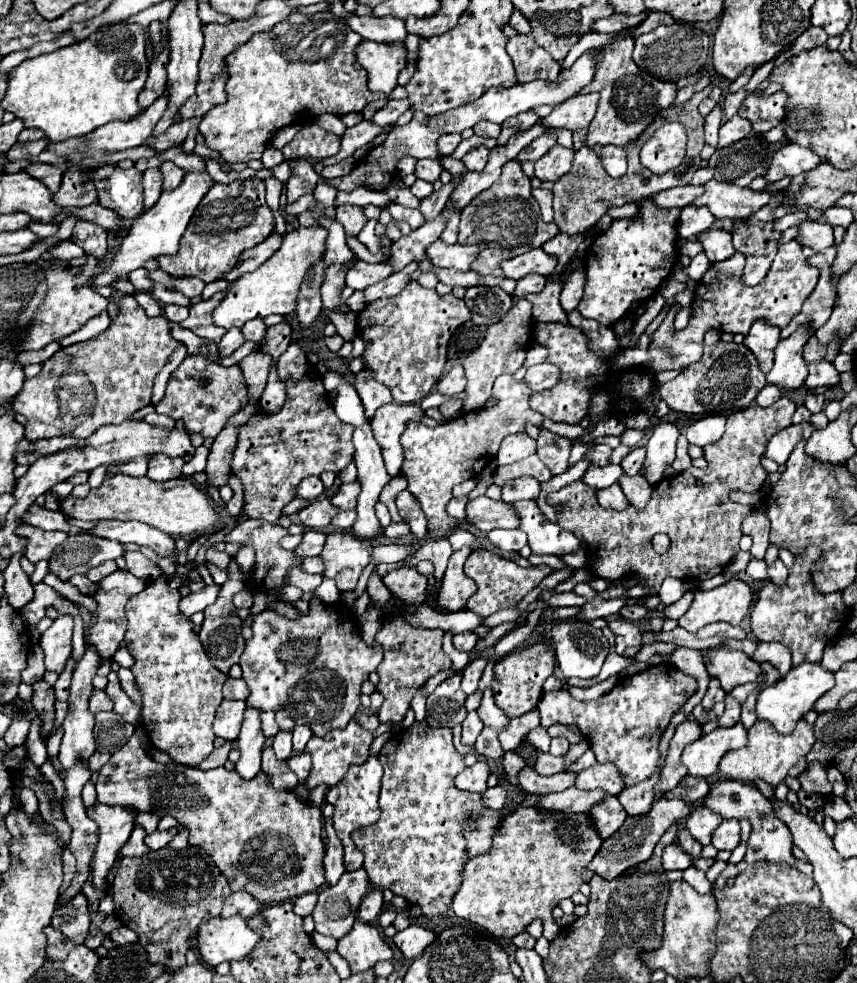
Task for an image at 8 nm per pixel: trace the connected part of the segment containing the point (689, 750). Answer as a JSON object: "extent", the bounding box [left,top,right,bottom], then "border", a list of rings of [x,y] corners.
{"extent":[681,723,747,779],"border":[[[741,723],[727,729],[717,727],[709,735],[687,745],[681,755],[681,763],[687,767],[689,775],[705,779],[717,773],[719,759],[725,753],[741,749],[745,745],[747,745],[747,731]]]}

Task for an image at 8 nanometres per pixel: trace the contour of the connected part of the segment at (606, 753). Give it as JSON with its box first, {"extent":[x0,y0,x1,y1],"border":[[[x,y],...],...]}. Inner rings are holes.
{"extent":[537,663,697,787],"border":[[[659,663],[653,665],[641,673],[635,673],[627,679],[621,679],[607,695],[603,695],[597,701],[577,701],[569,695],[569,691],[551,691],[551,693],[543,693],[537,709],[541,711],[541,725],[549,727],[555,723],[563,723],[563,725],[575,725],[581,729],[583,737],[589,741],[595,757],[599,763],[615,763],[615,767],[619,769],[625,787],[637,785],[653,775],[659,773],[659,739],[663,735],[663,731],[667,729],[671,717],[679,711],[679,707],[697,691],[697,679],[691,675],[685,675],[683,671],[679,671],[675,665],[671,663]]]}

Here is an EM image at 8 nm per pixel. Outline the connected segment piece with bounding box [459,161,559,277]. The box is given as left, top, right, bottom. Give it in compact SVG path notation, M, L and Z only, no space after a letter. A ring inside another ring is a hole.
M507 161L503 165L501 177L489 187L491 191L487 193L487 203L483 205L483 195L467 207L467 211L461 211L461 225L459 225L459 243L463 245L477 245L481 251L471 265L473 271L479 271L481 275L493 275L493 277L503 277L503 271L499 267L501 261L517 257L521 253L527 253L533 247L541 247L547 239L555 237L559 229L555 223L543 225L539 221L539 203L531 195L533 187L529 177L523 173L521 165L517 161ZM487 229L499 229L499 231L487 231Z

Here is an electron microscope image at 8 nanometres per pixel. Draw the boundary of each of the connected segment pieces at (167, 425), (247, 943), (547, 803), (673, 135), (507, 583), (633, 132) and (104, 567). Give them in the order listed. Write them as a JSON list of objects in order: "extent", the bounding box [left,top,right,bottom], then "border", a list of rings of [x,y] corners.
[{"extent":[143,412,175,430],"border":[[[156,412],[146,415],[143,419],[145,422],[152,423],[154,426],[163,427],[167,430],[175,427],[175,421],[166,415],[160,415]]]},{"extent":[199,915,261,967],"border":[[[241,915],[215,917],[199,927],[199,953],[201,959],[217,967],[223,961],[241,961],[261,941],[261,935],[251,931]]]},{"extent":[539,787,609,813],"border":[[[569,787],[561,793],[549,793],[539,799],[539,807],[547,811],[571,811],[571,813],[587,813],[599,801],[603,801],[609,793],[603,789],[583,791],[577,787]]]},{"extent":[641,123,687,175],"border":[[[665,123],[643,145],[641,163],[653,173],[659,173],[659,175],[667,173],[669,169],[675,169],[683,161],[685,145],[687,145],[687,135],[683,125]]]},{"extent":[465,551,551,617],"border":[[[479,551],[471,553],[465,561],[465,573],[477,583],[477,593],[469,599],[469,609],[487,617],[499,609],[509,609],[517,601],[521,601],[543,577],[551,573],[549,567],[531,567],[531,569],[521,569],[517,563],[507,561],[495,553],[489,551]]]},{"extent":[579,37,677,147],"border":[[[625,37],[619,41],[613,41],[611,45],[603,47],[599,55],[595,55],[597,65],[595,65],[595,77],[589,85],[585,85],[579,93],[599,93],[599,105],[597,113],[587,127],[585,135],[585,145],[595,147],[595,145],[619,145],[625,147],[627,143],[635,141],[655,119],[655,115],[663,109],[667,109],[675,95],[677,95],[677,85],[659,81],[645,71],[639,71],[635,65],[633,57],[633,39]]]},{"extent":[87,561,117,583],"border":[[[107,561],[107,563],[101,563],[101,565],[93,567],[91,571],[87,571],[87,577],[89,577],[93,583],[99,583],[99,579],[107,577],[107,575],[109,575],[109,573],[113,573],[115,569],[117,569],[115,561]]]}]

